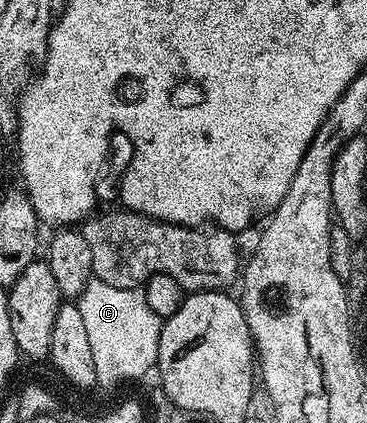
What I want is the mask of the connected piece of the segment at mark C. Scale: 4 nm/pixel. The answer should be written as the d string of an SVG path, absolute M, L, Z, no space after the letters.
M93 277L77 299L77 304L86 324L87 335L90 336L91 355L94 356L97 385L100 388L115 387L123 381L137 379L156 366L163 321L147 306L144 290L112 287Z

